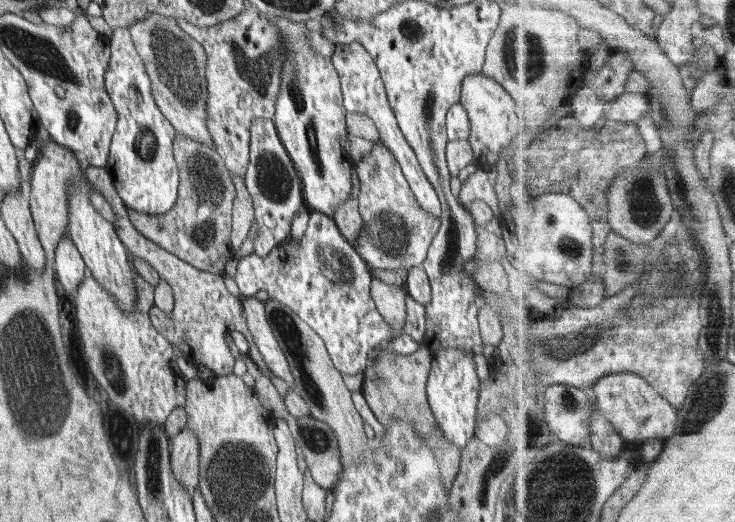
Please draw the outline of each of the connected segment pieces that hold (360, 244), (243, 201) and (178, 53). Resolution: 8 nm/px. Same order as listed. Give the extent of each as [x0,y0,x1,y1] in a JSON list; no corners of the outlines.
[[354,142,441,271],[230,174,255,251],[128,12,215,150]]

